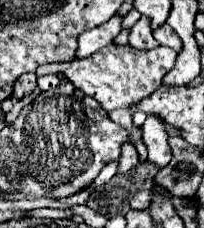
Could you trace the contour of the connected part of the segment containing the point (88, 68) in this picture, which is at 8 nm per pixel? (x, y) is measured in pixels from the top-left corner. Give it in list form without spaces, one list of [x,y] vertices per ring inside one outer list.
[[[107,46],[89,58],[75,58],[71,62],[49,63],[39,66],[35,71],[37,77],[47,74],[63,73],[79,90],[87,96],[93,96],[107,112],[117,108],[131,108],[135,102],[151,96],[159,88],[161,78],[175,66],[177,52],[167,46],[157,46],[153,50],[137,50],[133,46]]]

